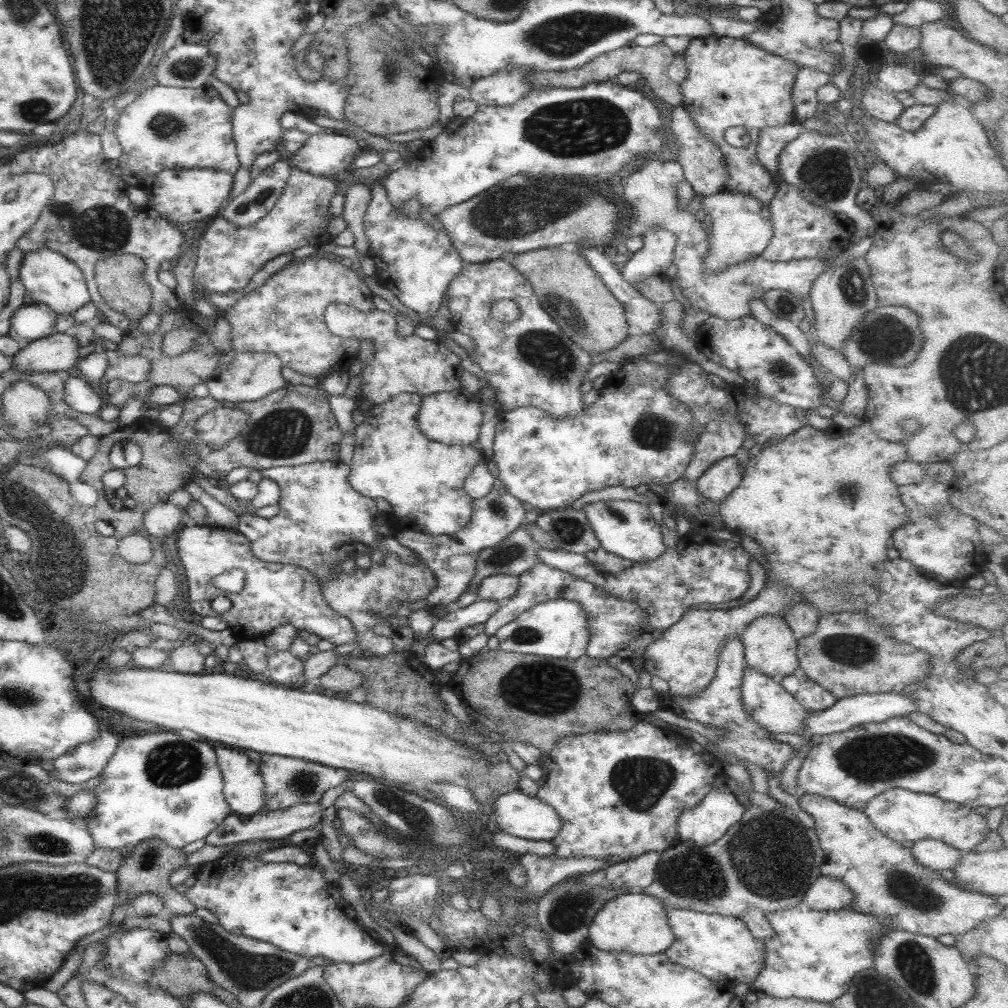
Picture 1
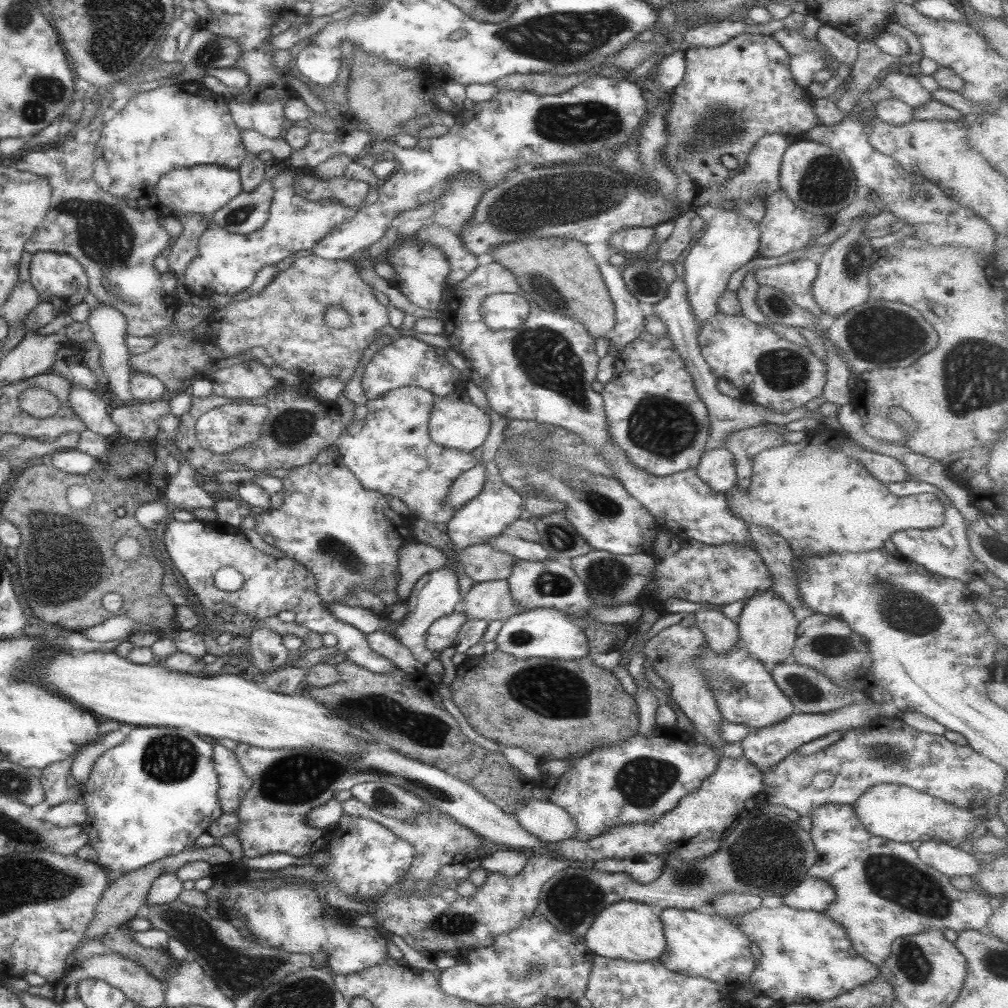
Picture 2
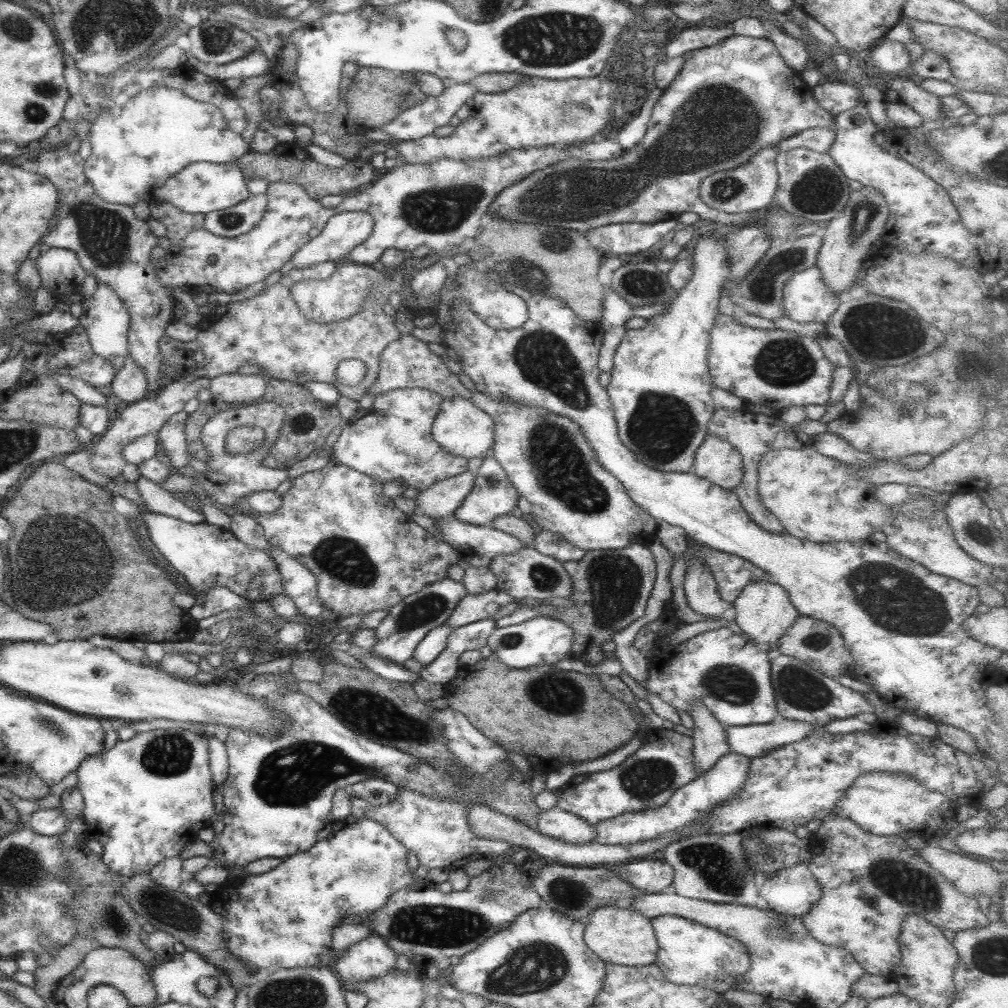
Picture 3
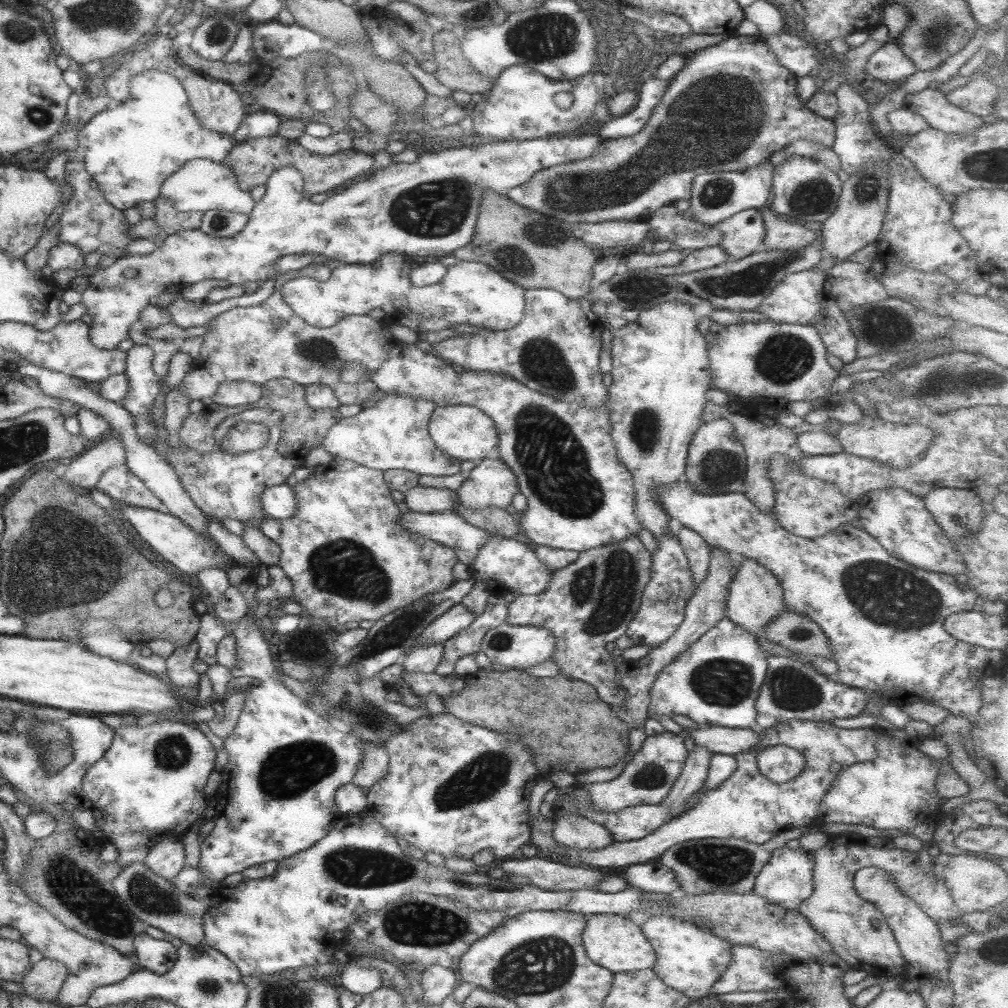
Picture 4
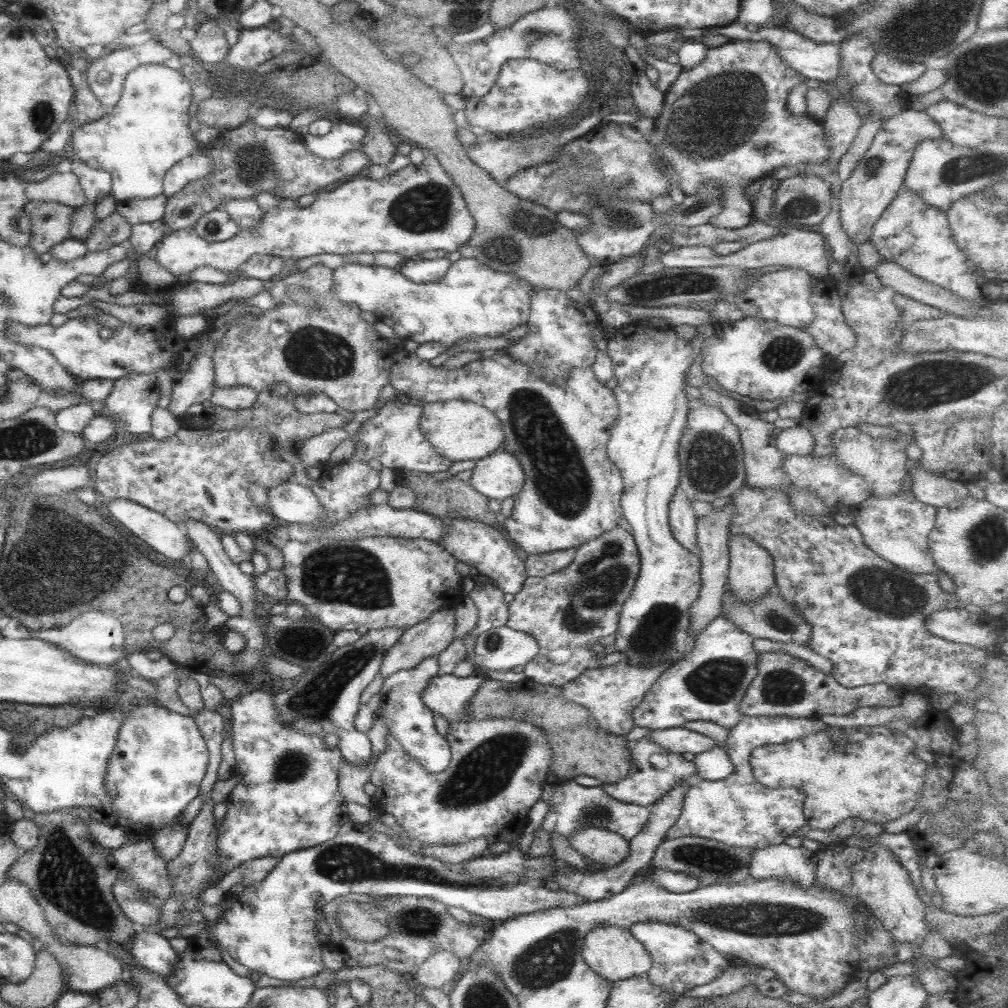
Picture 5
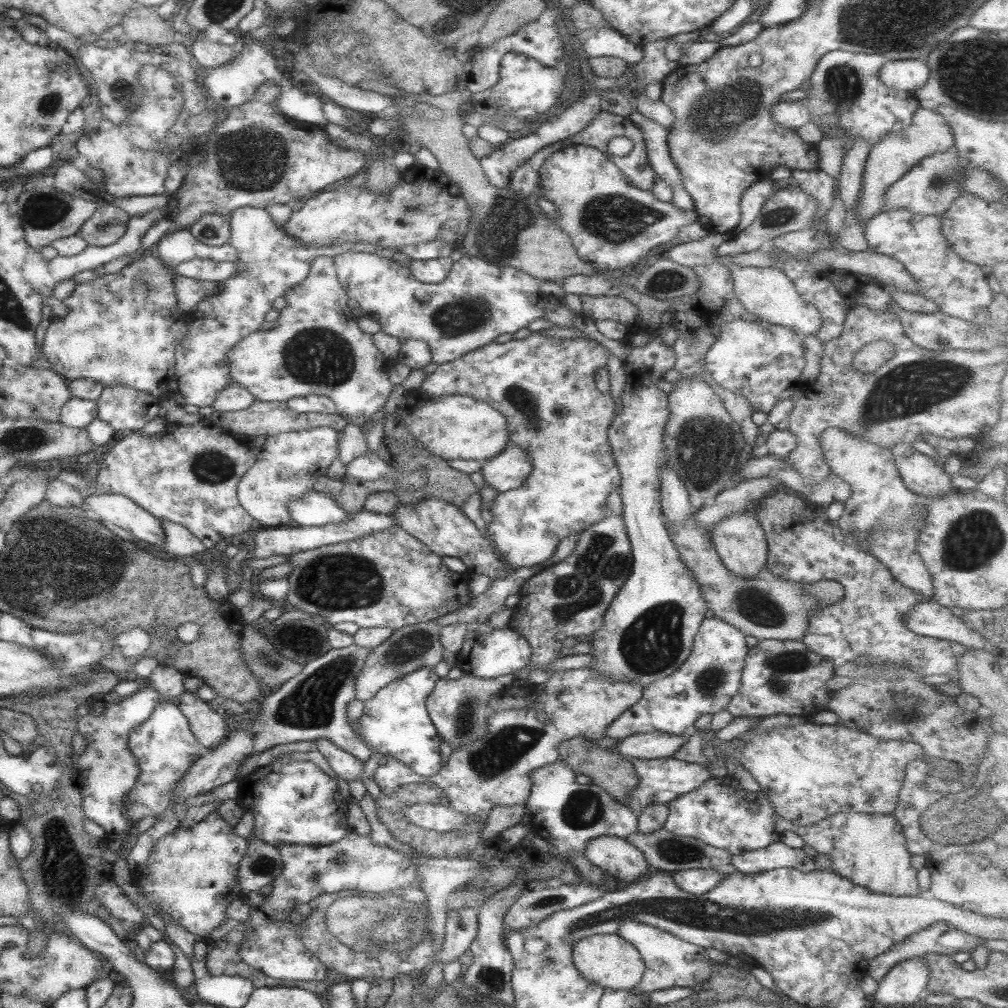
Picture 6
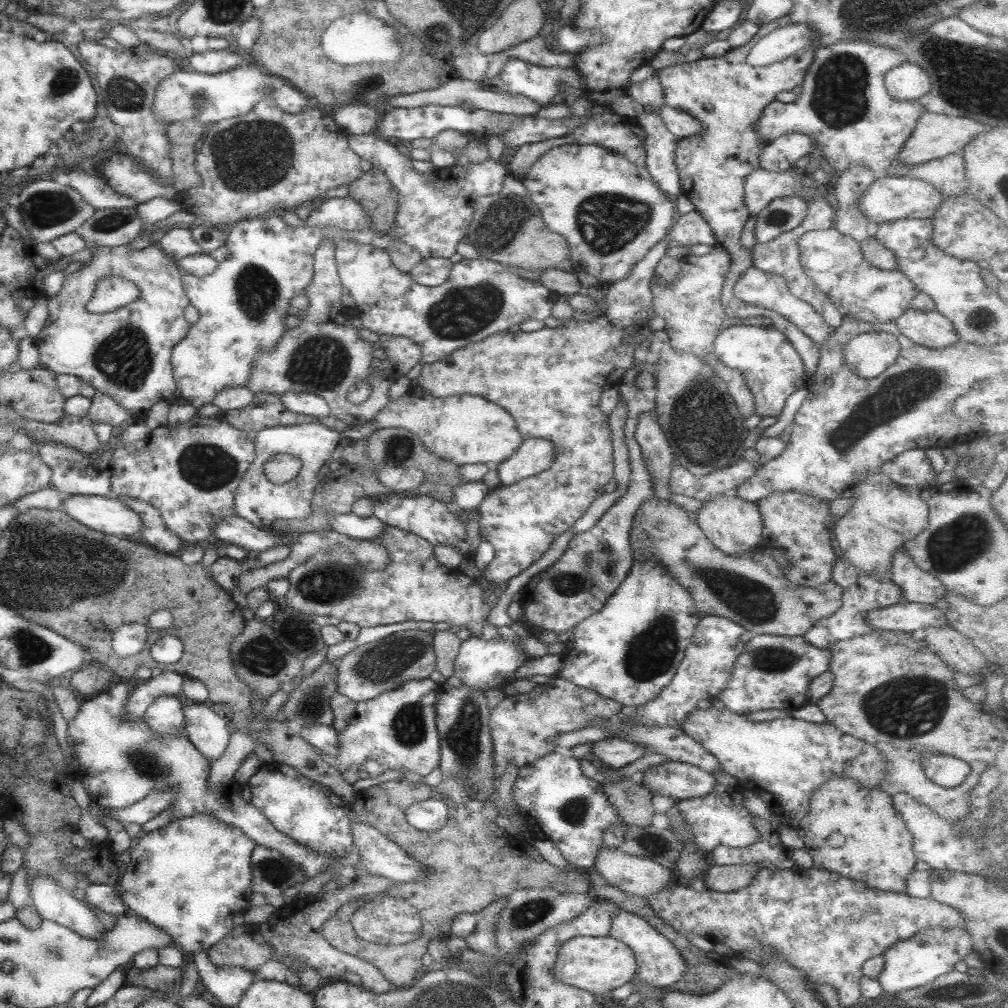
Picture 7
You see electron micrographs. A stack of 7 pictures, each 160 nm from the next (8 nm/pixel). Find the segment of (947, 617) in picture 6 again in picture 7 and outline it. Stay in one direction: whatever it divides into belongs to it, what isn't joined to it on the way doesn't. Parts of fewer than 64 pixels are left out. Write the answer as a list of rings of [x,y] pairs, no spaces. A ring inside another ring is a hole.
[[[906,601],[870,612],[865,619],[869,621],[869,626],[877,631],[905,632],[914,635],[920,634],[929,626],[935,628],[948,626],[942,610],[934,608],[933,605]]]

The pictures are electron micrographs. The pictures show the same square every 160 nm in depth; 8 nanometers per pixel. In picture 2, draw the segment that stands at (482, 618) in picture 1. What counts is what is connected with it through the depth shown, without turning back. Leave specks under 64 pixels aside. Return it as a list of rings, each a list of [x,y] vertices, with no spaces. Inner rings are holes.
[[[459,602],[455,611],[445,617],[437,618],[437,621],[431,623],[425,636],[425,649],[439,655],[443,649],[452,647],[452,642],[461,628],[461,624],[466,620],[467,617],[463,613],[463,602]]]

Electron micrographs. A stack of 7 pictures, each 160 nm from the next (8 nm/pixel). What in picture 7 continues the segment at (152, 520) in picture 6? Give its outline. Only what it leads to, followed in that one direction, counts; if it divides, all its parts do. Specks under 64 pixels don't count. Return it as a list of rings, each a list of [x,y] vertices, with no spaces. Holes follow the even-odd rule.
[[[69,495],[60,502],[60,508],[79,524],[111,536],[124,534],[127,538],[136,538],[141,528],[139,516],[119,498]]]

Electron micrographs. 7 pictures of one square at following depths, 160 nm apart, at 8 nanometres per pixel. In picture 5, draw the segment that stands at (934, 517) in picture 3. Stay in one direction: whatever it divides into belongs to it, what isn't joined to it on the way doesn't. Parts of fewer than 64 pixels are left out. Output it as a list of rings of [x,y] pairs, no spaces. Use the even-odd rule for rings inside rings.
[[[900,490],[889,498],[870,495],[858,506],[858,512],[853,510],[853,525],[858,528],[863,544],[871,552],[905,572],[933,575],[941,590],[947,593],[952,591],[952,580],[935,566],[926,547],[927,535],[934,528],[935,507],[916,501],[909,490]]]

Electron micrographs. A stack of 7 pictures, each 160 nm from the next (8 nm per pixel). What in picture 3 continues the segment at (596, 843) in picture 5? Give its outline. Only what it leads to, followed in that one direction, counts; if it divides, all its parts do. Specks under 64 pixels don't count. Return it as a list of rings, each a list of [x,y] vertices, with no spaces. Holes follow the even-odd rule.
[[[562,808],[540,810],[536,816],[536,830],[545,836],[569,844],[593,843],[596,835],[594,825],[586,823]]]

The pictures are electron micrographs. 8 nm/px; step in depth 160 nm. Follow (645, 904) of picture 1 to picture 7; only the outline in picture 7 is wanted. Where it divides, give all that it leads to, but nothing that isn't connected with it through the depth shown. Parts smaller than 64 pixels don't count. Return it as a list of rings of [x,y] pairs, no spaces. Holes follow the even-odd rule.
[[[574,936],[556,950],[552,976],[561,984],[584,990],[596,1000],[608,998],[611,990],[632,980],[636,962],[632,950],[610,936]]]

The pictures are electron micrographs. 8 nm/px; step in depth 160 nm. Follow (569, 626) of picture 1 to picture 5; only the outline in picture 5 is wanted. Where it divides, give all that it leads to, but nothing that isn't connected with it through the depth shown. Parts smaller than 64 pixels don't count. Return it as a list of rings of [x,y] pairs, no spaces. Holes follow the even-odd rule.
[[[501,626],[477,634],[473,656],[467,660],[476,673],[505,672],[515,666],[524,666],[537,652],[537,641],[528,633]]]

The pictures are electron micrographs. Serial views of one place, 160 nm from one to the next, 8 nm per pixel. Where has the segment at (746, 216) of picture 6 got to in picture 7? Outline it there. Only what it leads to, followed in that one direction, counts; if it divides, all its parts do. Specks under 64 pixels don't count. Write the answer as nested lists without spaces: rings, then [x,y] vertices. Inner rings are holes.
[[[757,168],[744,178],[743,204],[750,216],[755,216],[765,208],[771,200],[781,197],[793,197],[801,188],[800,179],[794,175],[797,170],[785,172],[769,172]],[[800,181],[800,182],[799,182]]]

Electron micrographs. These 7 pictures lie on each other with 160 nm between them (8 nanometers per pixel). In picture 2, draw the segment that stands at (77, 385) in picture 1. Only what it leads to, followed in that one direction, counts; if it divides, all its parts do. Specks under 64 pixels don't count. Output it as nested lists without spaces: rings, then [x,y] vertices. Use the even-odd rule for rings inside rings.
[[[74,385],[70,388],[67,402],[77,418],[85,424],[86,430],[104,437],[116,432],[105,401],[99,399],[93,391]]]

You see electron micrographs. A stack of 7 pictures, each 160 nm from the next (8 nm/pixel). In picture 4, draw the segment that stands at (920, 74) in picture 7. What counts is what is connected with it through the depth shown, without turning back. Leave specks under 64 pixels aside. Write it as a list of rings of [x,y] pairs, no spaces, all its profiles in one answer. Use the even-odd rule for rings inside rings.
[[[885,42],[868,56],[864,71],[871,74],[876,84],[882,88],[901,82],[913,74],[916,68],[896,44]]]

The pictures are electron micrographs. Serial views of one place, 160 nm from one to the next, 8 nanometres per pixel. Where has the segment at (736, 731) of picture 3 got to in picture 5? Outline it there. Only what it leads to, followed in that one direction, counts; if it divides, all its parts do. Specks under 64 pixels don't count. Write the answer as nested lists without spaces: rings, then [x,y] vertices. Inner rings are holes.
[[[683,727],[652,730],[649,732],[648,738],[659,749],[679,755],[685,752],[697,755],[717,746],[713,743],[713,740],[703,736],[703,734],[691,732]]]

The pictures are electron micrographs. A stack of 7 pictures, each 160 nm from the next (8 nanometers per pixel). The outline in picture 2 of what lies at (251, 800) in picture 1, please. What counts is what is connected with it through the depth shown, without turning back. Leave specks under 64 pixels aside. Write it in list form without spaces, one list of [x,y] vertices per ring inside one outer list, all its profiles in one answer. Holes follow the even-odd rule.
[[[215,743],[212,748],[212,760],[217,773],[218,789],[216,792],[220,809],[223,813],[233,813],[245,790],[249,788],[249,779],[243,774],[235,761],[235,755],[227,748]]]

